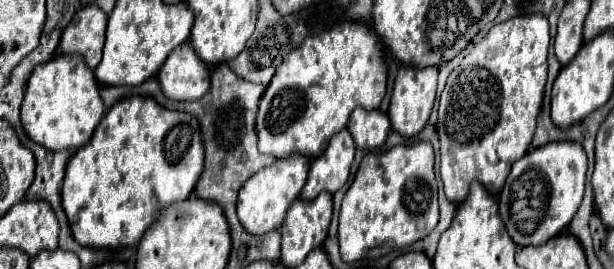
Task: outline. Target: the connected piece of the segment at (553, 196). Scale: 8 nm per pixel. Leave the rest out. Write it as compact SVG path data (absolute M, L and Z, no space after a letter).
M549 142L527 152L511 168L511 174L499 194L499 214L509 236L519 246L539 246L561 234L575 216L585 190L587 156L577 142Z

